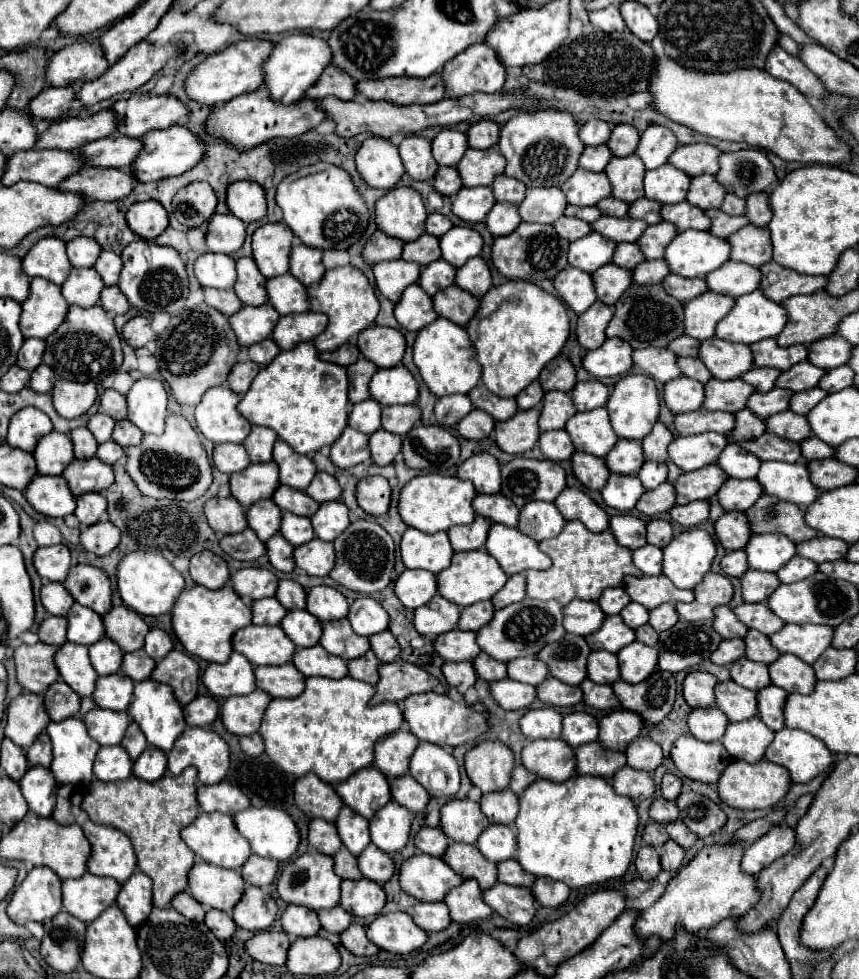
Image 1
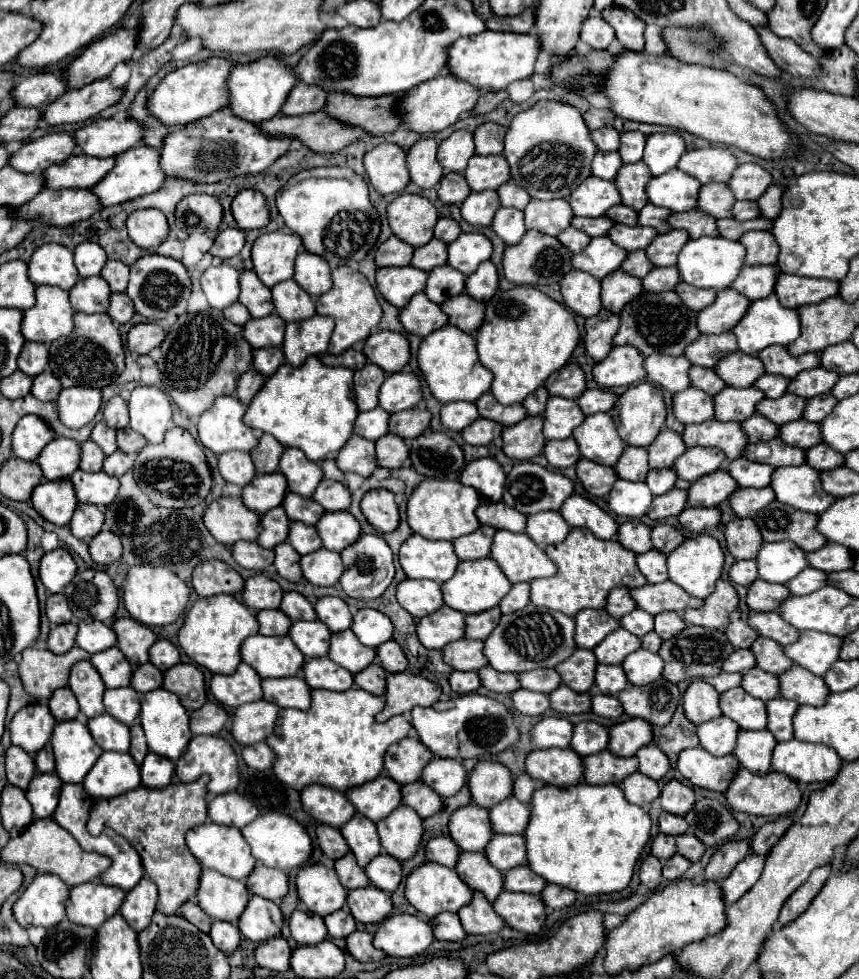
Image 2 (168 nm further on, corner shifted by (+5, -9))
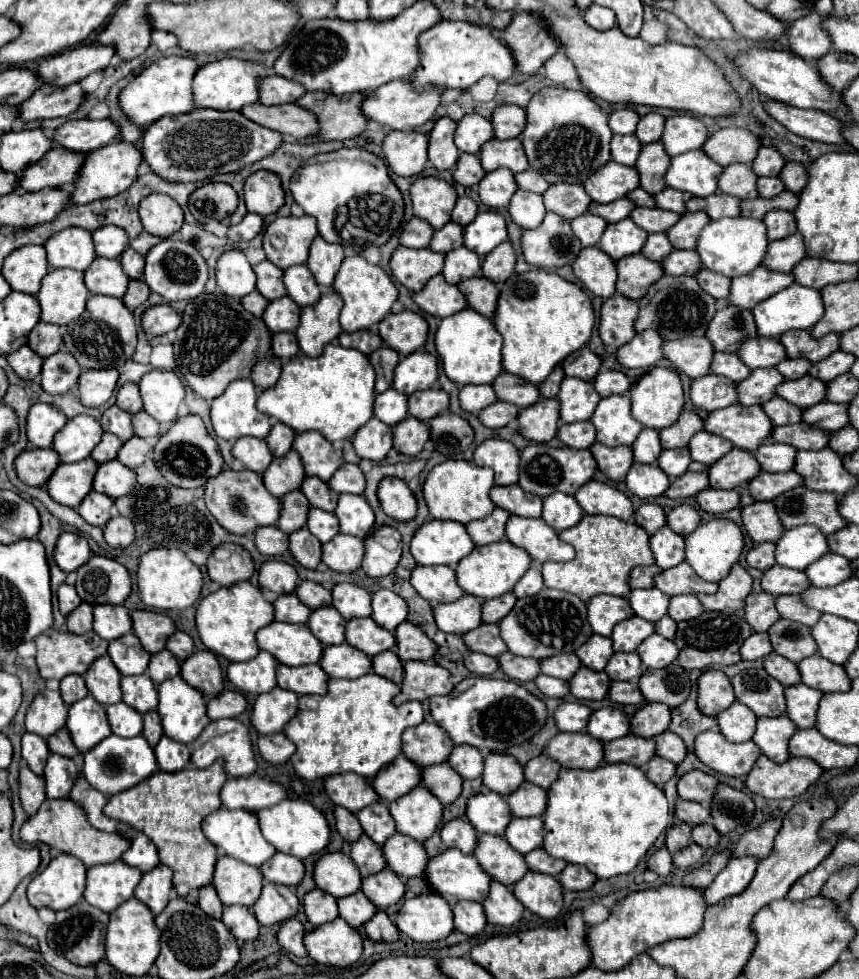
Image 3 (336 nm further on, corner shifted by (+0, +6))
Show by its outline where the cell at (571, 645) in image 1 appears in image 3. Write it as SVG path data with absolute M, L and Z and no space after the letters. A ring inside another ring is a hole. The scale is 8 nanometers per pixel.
M592 634L582 644L582 648L576 650L576 656L582 660L582 666L586 666L590 670L604 670L604 666L612 654L614 654L612 640L598 636L598 634Z

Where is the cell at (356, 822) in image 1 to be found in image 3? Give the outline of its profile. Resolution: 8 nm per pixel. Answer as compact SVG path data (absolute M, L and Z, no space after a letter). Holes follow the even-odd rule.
M374 802L374 804L366 806L366 808L362 808L356 814L356 818L360 820L360 824L364 828L364 834L372 842L376 842L378 846L382 846L386 842L386 838L396 832L394 820L392 820L392 816L388 812L386 802Z

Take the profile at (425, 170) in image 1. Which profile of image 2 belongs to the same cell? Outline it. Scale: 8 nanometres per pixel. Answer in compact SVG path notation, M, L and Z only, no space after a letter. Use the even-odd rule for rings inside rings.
M435 139L417 141L407 153L407 167L411 173L411 181L421 189L437 187L443 177L443 167L437 163L437 143Z

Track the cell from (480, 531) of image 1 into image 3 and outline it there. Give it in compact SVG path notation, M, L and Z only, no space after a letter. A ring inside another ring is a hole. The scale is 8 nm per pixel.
M494 508L494 512L490 516L466 524L468 536L472 538L472 542L476 546L486 546L486 544L504 540L504 526L506 526L508 516L510 516L510 512L506 512L502 508Z

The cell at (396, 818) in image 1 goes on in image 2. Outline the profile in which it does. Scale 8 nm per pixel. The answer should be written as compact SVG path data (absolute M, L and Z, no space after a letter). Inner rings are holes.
M397 807L389 817L377 823L381 847L387 855L405 861L411 859L423 839L423 819L411 807Z

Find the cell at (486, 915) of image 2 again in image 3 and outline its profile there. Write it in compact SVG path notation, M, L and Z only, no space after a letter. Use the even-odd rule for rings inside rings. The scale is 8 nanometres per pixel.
M496 880L490 882L490 892L488 898L482 902L482 906L488 924L500 924L500 926L514 924L524 910L524 906L514 898L510 888L506 888Z

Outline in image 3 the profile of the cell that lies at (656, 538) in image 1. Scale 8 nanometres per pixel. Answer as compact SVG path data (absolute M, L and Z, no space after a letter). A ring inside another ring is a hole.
M676 506L666 514L666 524L670 526L672 532L680 534L680 536L688 536L690 532L696 530L696 526L700 524L700 516L692 506Z

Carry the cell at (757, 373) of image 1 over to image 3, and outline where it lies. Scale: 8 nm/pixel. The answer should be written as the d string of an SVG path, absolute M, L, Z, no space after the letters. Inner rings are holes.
M786 358L786 360L782 360L780 364L776 364L776 370L778 370L786 380L796 380L796 378L802 378L802 376L808 372L810 366L812 366L812 364L810 364L808 360L804 360L804 358L796 358L796 360Z

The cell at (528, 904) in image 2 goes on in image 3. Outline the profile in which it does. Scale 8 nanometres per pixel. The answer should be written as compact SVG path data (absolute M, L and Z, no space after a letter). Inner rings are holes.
M526 872L522 880L512 886L512 894L540 918L556 918L562 910L562 886L554 876L540 872Z

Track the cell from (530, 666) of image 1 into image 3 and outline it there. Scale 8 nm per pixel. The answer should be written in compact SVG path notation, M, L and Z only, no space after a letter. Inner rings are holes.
M558 654L558 656L550 656L540 662L542 674L562 678L562 680L570 680L580 666L582 664L576 658L576 654Z

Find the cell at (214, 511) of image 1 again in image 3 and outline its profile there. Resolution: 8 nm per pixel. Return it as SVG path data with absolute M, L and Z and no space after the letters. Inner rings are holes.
M226 470L218 476L210 478L206 484L206 506L210 508L212 516L232 534L248 534L254 532L260 526L272 526L276 524L280 516L280 500L274 498L262 484L262 476L254 474L250 470Z

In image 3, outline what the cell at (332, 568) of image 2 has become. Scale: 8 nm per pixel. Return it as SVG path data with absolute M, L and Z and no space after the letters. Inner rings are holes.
M336 534L330 542L322 544L322 562L334 572L358 570L362 556L364 556L362 538Z

